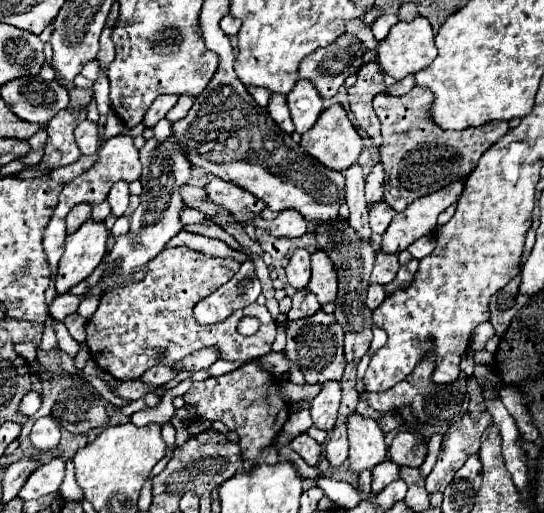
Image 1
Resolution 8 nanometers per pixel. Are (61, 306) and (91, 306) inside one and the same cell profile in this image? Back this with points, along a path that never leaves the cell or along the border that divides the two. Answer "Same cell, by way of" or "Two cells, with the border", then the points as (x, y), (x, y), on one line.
Two cells, with the border (77, 313), (77, 310), (79, 309), (79, 305), (81, 304), (83, 298)

